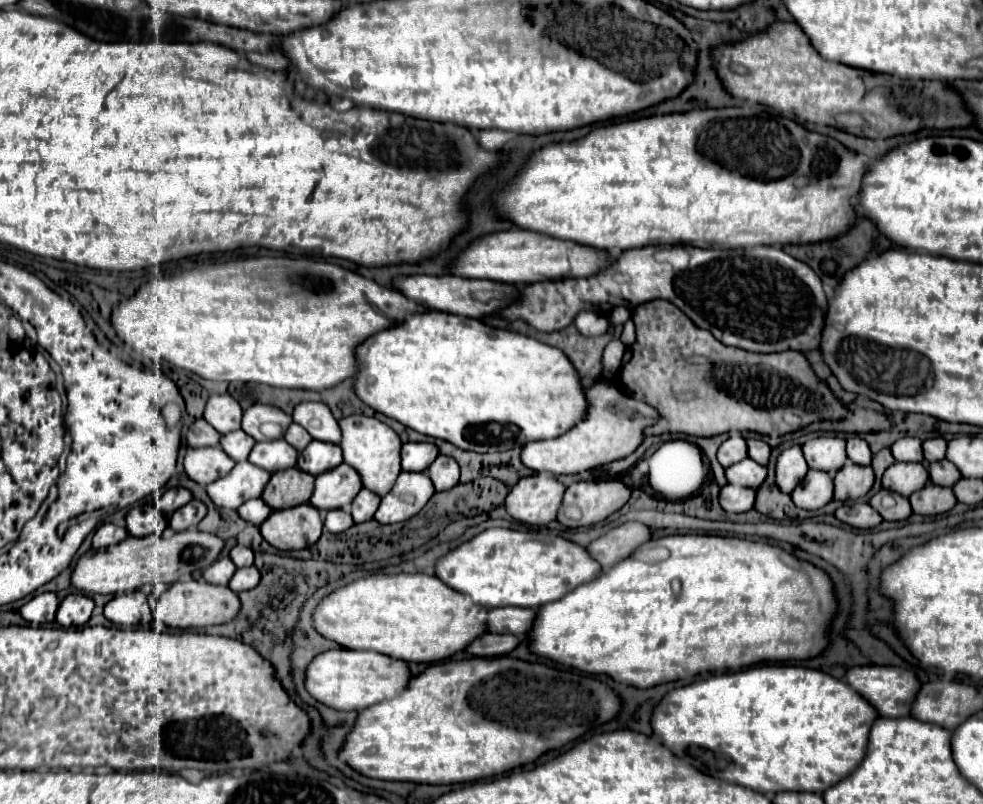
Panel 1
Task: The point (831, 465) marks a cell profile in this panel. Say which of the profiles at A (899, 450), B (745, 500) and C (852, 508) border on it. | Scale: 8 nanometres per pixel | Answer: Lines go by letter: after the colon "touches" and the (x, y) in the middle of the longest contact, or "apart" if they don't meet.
A: apart
B: apart
C: apart

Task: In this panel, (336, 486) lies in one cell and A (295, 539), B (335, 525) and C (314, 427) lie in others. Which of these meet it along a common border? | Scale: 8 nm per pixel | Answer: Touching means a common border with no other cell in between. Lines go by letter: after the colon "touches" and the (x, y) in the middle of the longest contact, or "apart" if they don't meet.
A: touches (313, 505)
B: touches (338, 508)
C: apart

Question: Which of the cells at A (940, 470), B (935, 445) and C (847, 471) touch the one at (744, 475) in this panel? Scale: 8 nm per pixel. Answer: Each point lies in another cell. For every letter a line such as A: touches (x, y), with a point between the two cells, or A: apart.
A: apart
B: apart
C: apart

